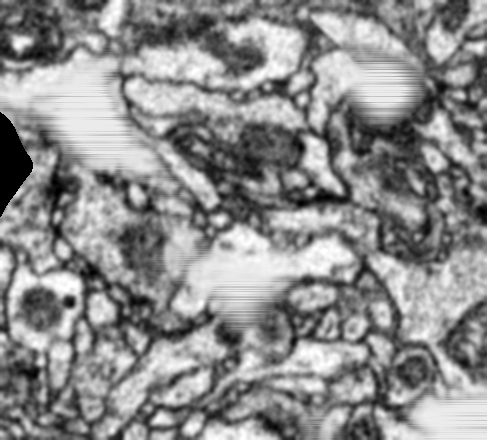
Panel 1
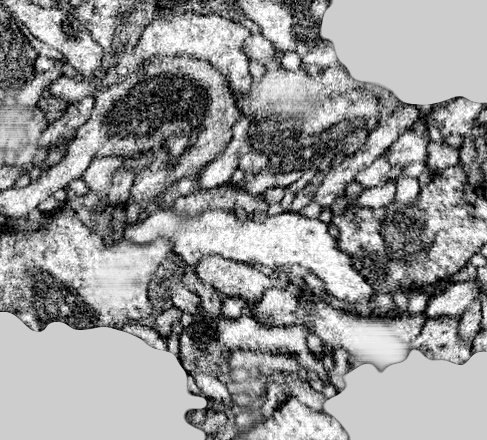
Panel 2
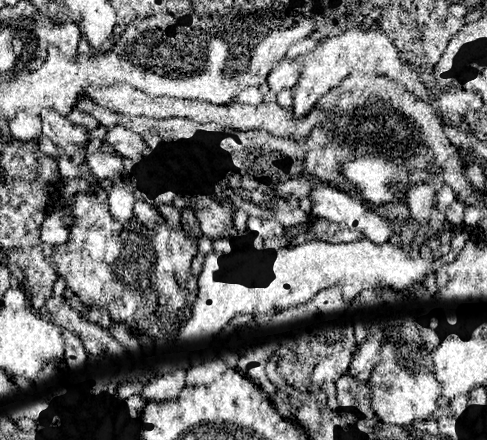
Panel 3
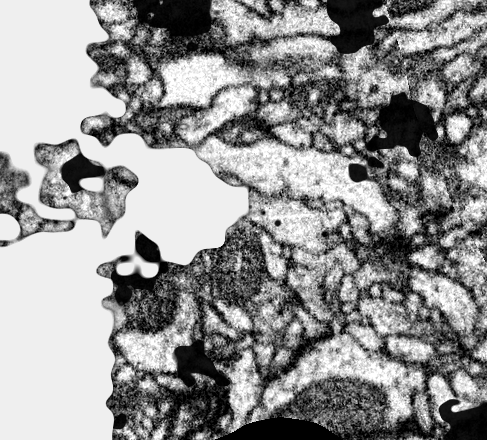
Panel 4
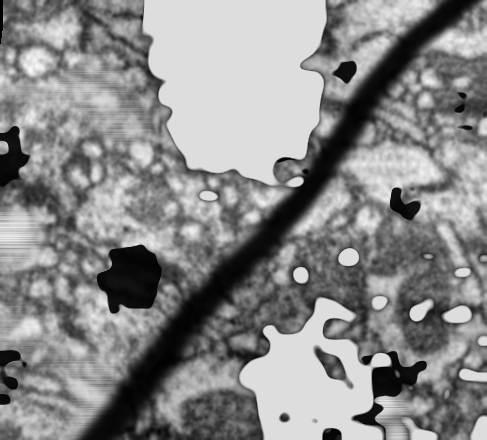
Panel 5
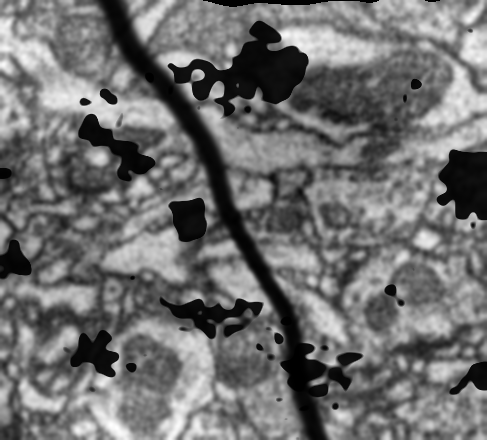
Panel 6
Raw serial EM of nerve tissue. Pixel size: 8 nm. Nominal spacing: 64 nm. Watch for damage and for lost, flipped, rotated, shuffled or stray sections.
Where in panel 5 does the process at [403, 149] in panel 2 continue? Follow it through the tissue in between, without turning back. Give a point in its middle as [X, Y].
[107, 101]

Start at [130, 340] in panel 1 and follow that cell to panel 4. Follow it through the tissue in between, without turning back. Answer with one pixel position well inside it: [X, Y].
[431, 257]

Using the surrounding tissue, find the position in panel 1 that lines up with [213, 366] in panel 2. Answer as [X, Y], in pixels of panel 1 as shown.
[338, 392]

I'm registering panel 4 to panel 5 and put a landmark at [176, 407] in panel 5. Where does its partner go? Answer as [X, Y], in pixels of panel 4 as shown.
[385, 399]

